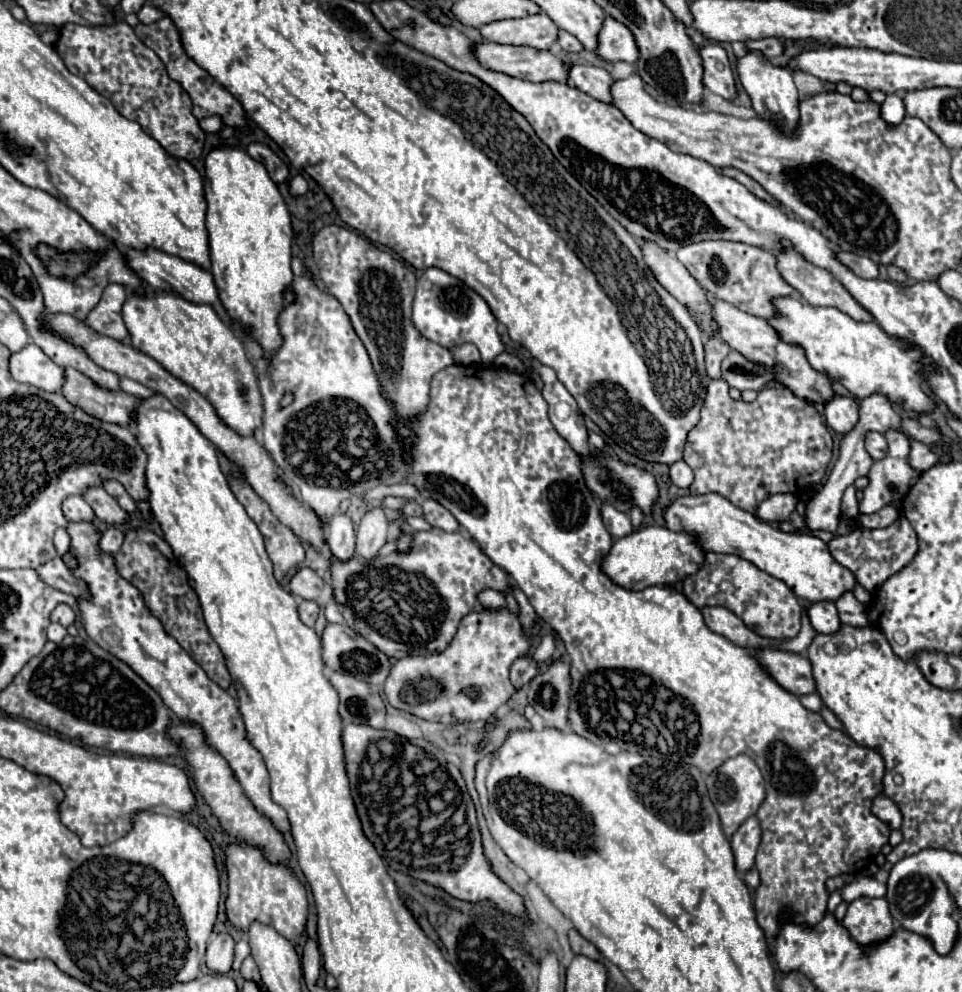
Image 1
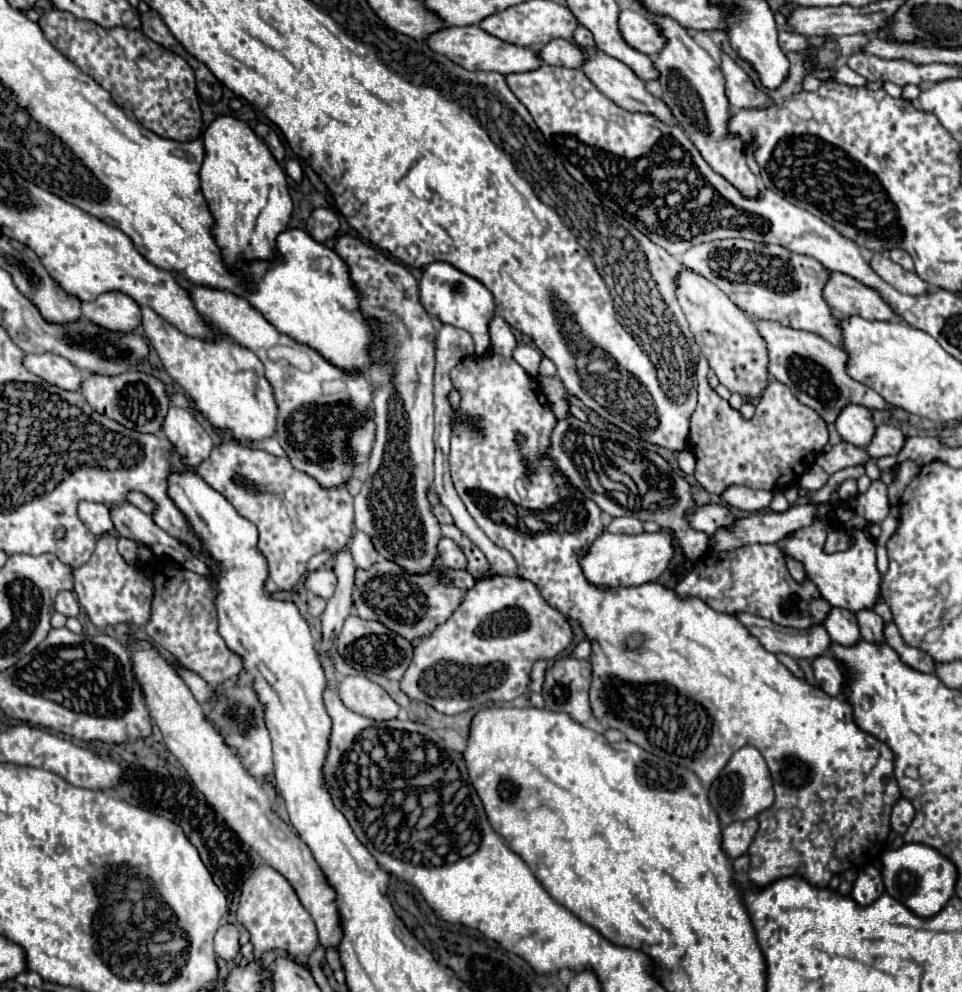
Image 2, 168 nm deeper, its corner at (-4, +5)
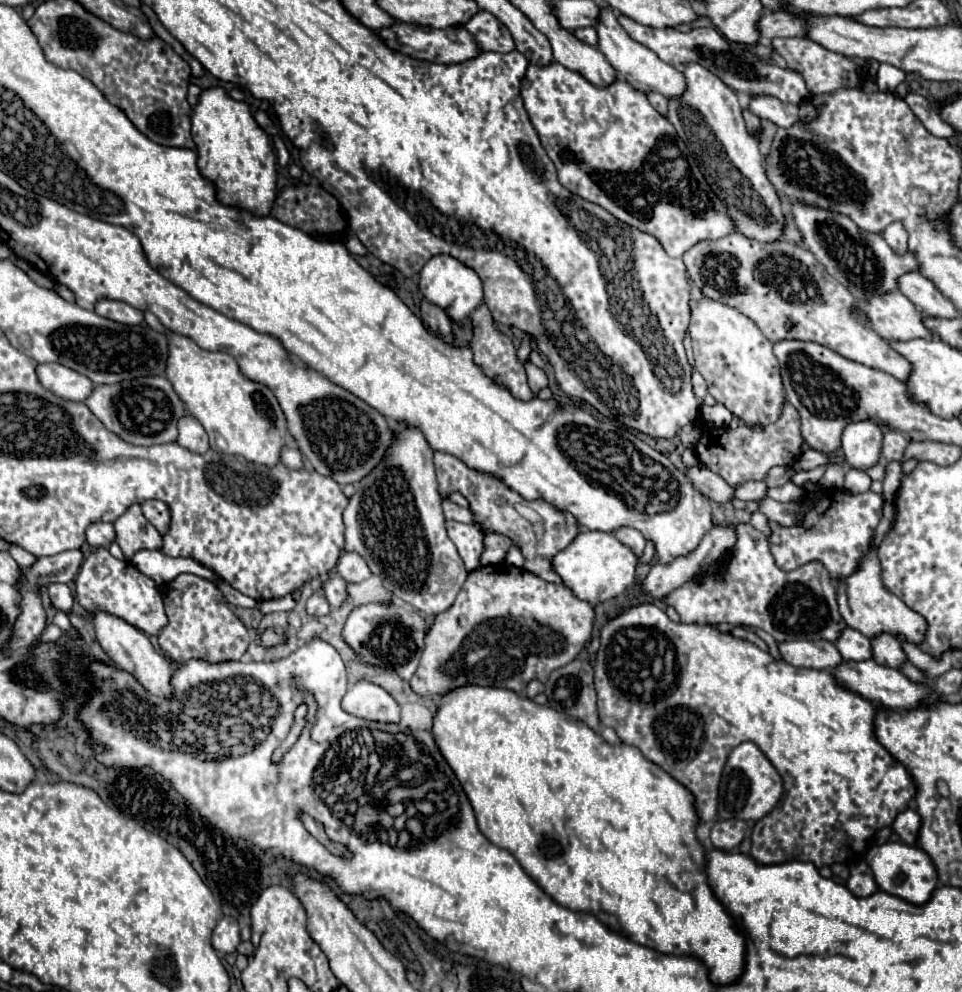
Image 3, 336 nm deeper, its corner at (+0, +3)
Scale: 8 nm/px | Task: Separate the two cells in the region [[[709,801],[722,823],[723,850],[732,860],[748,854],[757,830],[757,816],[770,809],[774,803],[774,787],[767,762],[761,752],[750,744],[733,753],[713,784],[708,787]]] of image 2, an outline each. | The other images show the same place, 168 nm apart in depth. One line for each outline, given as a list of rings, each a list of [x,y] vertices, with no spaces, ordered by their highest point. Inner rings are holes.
[[[750,744],[733,753],[713,784],[708,787],[709,801],[717,812],[722,826],[735,821],[757,818],[760,813],[770,809],[774,803],[774,787],[767,762],[761,752]]]
[[[751,818],[742,821],[735,821],[726,826],[722,826],[723,832],[723,850],[732,860],[748,854],[749,846],[757,830],[759,829],[759,820]]]

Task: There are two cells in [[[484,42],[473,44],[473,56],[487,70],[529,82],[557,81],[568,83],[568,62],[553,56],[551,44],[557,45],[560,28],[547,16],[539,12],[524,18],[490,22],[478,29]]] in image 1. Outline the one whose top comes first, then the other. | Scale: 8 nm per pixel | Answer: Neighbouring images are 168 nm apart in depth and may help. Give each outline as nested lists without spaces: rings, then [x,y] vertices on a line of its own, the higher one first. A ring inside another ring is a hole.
[[[539,12],[524,18],[490,22],[478,29],[487,42],[496,44],[528,46],[539,50],[553,50],[557,45],[560,28],[547,16]]]
[[[479,42],[473,44],[473,56],[487,70],[493,70],[509,77],[529,80],[529,82],[557,81],[568,83],[568,62],[553,56],[553,50],[539,50],[528,46],[513,46],[496,44],[494,42]]]

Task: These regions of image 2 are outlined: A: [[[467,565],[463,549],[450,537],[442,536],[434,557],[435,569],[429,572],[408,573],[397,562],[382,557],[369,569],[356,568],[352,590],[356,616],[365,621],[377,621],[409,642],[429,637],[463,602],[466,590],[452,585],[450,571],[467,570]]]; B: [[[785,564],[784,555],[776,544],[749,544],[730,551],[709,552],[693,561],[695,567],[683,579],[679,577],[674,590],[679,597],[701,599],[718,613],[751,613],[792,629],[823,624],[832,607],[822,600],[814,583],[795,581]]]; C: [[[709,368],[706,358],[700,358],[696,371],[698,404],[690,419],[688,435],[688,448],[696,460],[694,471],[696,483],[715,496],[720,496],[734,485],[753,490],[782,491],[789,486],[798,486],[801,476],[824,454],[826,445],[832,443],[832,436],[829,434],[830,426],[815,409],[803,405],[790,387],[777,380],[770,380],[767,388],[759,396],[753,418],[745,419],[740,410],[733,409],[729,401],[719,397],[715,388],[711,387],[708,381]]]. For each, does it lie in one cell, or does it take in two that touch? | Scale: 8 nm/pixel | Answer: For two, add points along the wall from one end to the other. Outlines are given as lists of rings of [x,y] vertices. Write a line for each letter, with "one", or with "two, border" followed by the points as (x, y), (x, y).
A: one
B: one
C: one

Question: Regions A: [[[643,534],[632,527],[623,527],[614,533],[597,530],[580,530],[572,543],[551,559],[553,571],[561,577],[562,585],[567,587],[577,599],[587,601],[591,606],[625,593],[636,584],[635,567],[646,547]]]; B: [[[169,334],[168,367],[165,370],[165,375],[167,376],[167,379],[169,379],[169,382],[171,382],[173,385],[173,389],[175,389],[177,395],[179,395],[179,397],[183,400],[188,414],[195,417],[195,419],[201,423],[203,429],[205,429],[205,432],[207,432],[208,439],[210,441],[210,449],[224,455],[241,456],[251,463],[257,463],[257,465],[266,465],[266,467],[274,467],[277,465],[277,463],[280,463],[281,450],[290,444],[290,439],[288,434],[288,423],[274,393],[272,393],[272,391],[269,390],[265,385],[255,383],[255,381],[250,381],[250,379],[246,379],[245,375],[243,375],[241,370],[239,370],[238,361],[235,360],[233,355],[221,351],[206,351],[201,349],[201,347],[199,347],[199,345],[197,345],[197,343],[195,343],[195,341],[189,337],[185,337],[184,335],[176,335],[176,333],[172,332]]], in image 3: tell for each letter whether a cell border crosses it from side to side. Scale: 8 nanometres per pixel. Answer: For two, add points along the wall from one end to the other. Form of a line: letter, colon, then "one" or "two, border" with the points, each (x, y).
A: two, border (614, 533), (626, 546), (638, 560)
B: one

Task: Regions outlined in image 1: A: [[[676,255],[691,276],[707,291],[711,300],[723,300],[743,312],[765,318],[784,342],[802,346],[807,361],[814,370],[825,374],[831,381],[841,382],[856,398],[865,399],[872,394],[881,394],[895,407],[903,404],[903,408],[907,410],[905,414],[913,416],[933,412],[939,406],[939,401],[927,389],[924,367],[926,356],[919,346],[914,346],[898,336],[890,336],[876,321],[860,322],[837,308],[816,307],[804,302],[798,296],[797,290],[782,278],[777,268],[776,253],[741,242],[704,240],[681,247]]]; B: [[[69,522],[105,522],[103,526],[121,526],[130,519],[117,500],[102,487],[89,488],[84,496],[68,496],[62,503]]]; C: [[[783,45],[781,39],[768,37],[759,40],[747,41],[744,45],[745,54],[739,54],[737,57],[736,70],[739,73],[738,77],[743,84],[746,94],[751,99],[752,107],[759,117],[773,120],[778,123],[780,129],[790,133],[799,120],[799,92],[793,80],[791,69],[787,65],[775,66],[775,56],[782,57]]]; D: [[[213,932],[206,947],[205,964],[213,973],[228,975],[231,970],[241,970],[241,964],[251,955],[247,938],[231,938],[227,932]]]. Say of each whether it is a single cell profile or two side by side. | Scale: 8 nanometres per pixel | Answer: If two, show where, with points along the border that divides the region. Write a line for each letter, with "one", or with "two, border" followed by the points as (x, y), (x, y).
A: two, border (797, 296), (777, 298), (773, 302), (777, 314), (768, 320)
B: two, border (84, 496), (83, 498), (89, 504), (97, 521)
C: two, border (745, 49), (758, 49), (766, 57), (774, 61)
D: two, border (236, 940), (233, 946), (232, 969)

